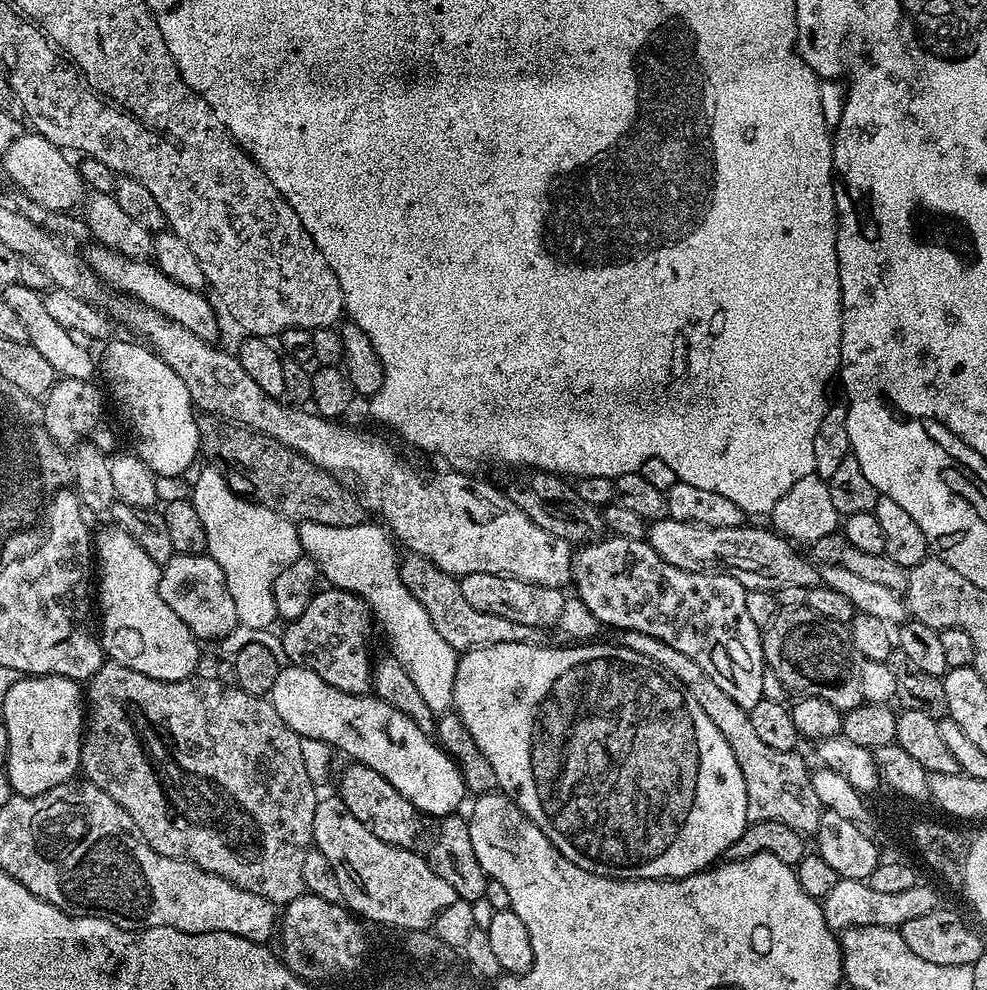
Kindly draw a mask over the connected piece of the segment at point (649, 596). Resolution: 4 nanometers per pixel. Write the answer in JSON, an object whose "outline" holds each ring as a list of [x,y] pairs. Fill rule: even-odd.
{"outline":[[[609,535],[607,538],[593,540],[591,544],[585,544],[575,549],[575,588],[577,594],[580,595],[579,603],[586,610],[590,610],[590,614],[601,626],[608,627],[609,624],[612,628],[629,628],[632,632],[641,632],[644,638],[647,638],[649,641],[661,640],[662,642],[666,642],[666,646],[674,646],[674,650],[682,650],[682,654],[686,654],[686,658],[694,658],[694,662],[698,662],[698,666],[702,666],[702,670],[710,678],[710,682],[717,684],[724,693],[730,694],[730,698],[734,698],[734,702],[738,702],[738,706],[749,709],[754,707],[758,701],[764,699],[762,678],[766,671],[766,665],[764,662],[762,630],[750,619],[750,614],[746,610],[746,590],[733,576],[727,575],[720,570],[714,572],[687,572],[678,566],[670,566],[670,562],[663,560],[652,549],[647,539],[635,540],[634,538],[622,538],[621,536]]]}

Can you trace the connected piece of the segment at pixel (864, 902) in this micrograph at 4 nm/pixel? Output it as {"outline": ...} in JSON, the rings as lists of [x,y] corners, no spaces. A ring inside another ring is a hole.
{"outline":[[[840,880],[828,896],[823,897],[822,907],[826,922],[834,930],[843,930],[854,926],[886,926],[899,929],[901,924],[910,922],[910,918],[922,918],[922,914],[937,911],[940,896],[931,883],[917,882],[908,890],[898,894],[882,894],[870,888],[862,880]]]}

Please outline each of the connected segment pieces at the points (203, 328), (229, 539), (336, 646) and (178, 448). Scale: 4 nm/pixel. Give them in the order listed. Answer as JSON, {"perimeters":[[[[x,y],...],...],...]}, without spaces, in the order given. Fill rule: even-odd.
{"perimeters":[[[[92,246],[86,255],[86,263],[89,268],[96,271],[97,276],[104,281],[109,289],[117,288],[125,292],[125,297],[138,300],[140,303],[162,313],[168,320],[181,324],[194,333],[198,338],[206,342],[215,341],[220,332],[220,324],[216,321],[216,312],[212,309],[213,301],[207,300],[203,291],[188,289],[172,281],[162,272],[155,263],[146,260],[131,260],[110,248]]],[[[204,466],[190,485],[192,505],[206,526],[207,555],[222,566],[239,623],[248,628],[268,628],[277,623],[274,578],[302,554],[297,525],[255,500],[245,500],[228,485],[219,467]]],[[[331,586],[317,591],[313,596],[310,606],[298,618],[287,621],[284,627],[284,652],[288,655],[287,663],[297,668],[314,670],[322,682],[334,686],[343,692],[349,692],[355,696],[363,696],[372,686],[372,666],[374,663],[374,652],[368,649],[368,639],[372,636],[372,624],[374,628],[374,617],[372,609],[360,596],[353,592],[347,592],[341,588]]],[[[114,340],[107,345],[109,348],[104,352],[104,361],[99,361],[98,368],[102,376],[104,372],[103,383],[111,399],[112,396],[116,399],[121,414],[128,419],[128,424],[136,435],[136,455],[142,458],[142,462],[146,462],[146,466],[150,466],[150,470],[156,473],[157,477],[183,477],[187,468],[195,462],[196,456],[198,460],[201,455],[198,412],[186,390],[186,382],[182,382],[182,378],[178,378],[178,374],[174,374],[174,370],[170,370],[170,366],[166,366],[162,357],[157,356],[147,343],[135,344],[132,340]]]]}

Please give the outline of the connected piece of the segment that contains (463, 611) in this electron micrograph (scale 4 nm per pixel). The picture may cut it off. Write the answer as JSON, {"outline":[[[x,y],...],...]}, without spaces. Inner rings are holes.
{"outline":[[[408,552],[401,555],[398,563],[404,585],[414,594],[414,598],[418,598],[418,602],[422,602],[422,610],[426,610],[426,614],[430,614],[430,622],[434,622],[434,630],[438,630],[438,634],[442,634],[442,638],[446,638],[446,642],[450,642],[457,653],[463,654],[471,648],[485,648],[502,642],[539,644],[545,639],[543,628],[522,626],[522,622],[510,622],[510,618],[498,618],[498,614],[482,614],[474,610],[474,606],[470,606],[462,594],[459,579],[434,566],[420,553]]]}

